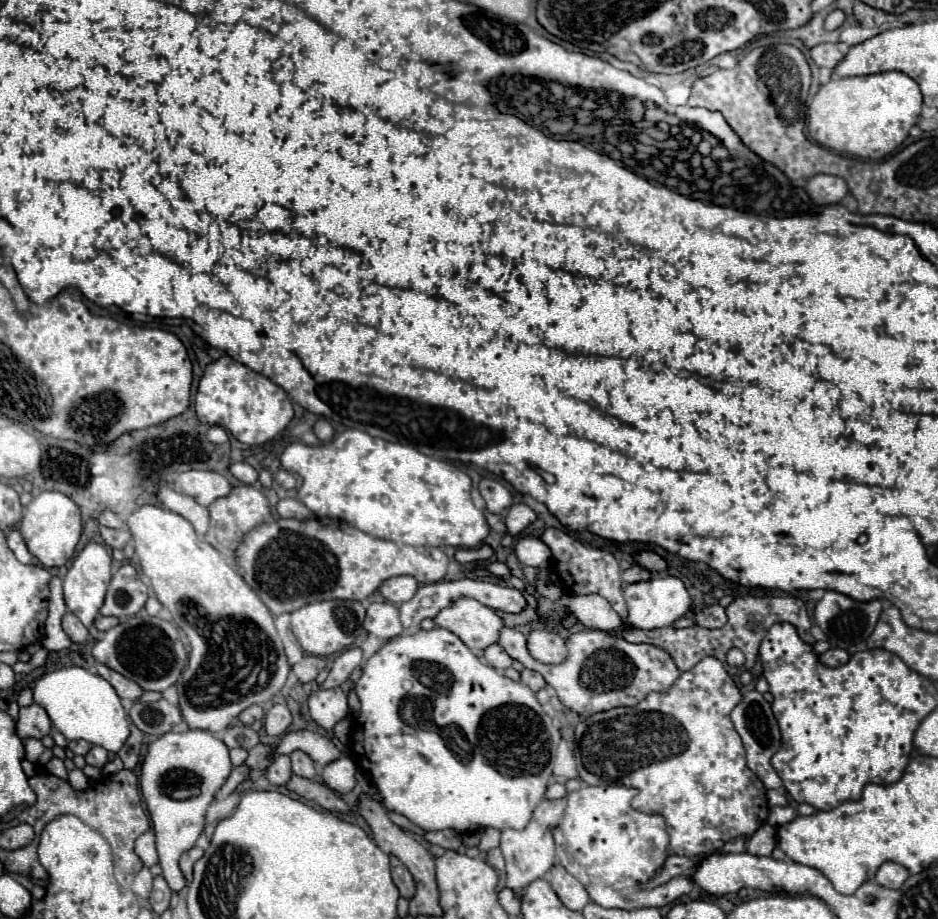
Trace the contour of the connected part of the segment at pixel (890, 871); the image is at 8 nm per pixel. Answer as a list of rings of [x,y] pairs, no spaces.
[[[884,862],[878,872],[876,872],[876,882],[880,886],[886,886],[886,888],[898,888],[904,884],[904,880],[910,876],[910,872],[902,866],[902,864],[896,864],[896,862]]]

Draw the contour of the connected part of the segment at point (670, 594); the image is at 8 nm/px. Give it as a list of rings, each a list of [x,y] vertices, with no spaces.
[[[676,576],[650,578],[648,582],[634,582],[624,588],[624,600],[628,606],[628,624],[640,630],[654,630],[662,626],[672,626],[680,616],[684,616],[690,608],[690,594],[684,584]]]

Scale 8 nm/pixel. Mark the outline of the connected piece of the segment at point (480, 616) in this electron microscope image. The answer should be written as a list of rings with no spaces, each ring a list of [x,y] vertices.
[[[460,598],[454,602],[454,606],[440,610],[434,622],[436,626],[458,634],[458,638],[474,652],[498,642],[500,630],[504,626],[502,616],[498,616],[488,606],[482,606],[474,598]]]

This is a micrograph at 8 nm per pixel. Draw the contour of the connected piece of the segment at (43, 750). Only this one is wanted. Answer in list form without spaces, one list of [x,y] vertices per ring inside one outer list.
[[[28,738],[24,742],[26,746],[26,758],[32,762],[32,764],[38,764],[38,766],[44,766],[50,758],[52,758],[52,750],[48,750],[40,740],[36,738]]]

